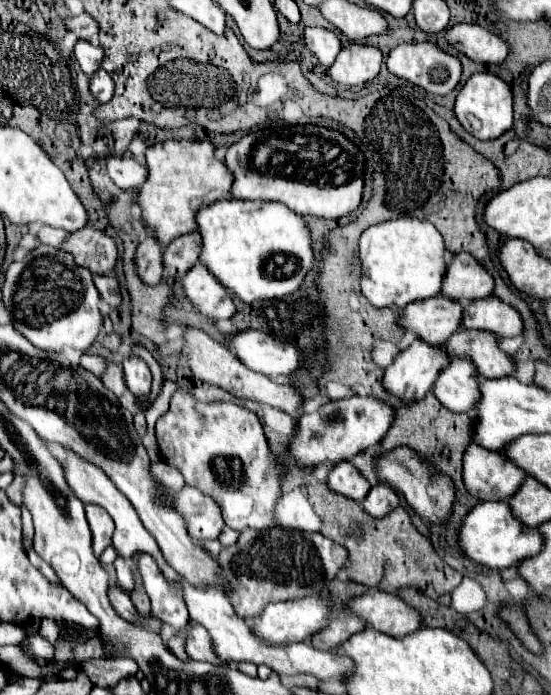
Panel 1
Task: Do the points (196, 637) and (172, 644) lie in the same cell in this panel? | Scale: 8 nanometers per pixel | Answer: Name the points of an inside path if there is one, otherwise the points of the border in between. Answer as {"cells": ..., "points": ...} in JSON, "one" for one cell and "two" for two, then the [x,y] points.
{"cells":"two","points":[[189,660],[188,654],[186,653],[186,649],[184,649],[184,643],[186,643],[186,633],[190,631],[190,629],[192,629],[194,625]]}

